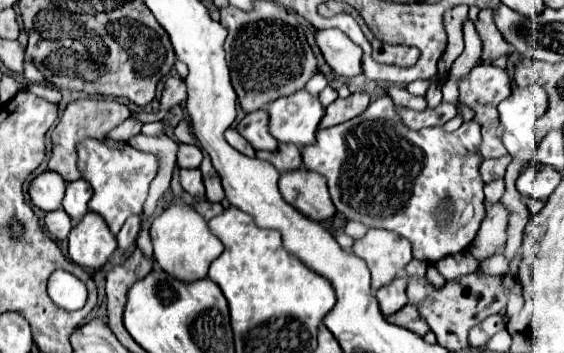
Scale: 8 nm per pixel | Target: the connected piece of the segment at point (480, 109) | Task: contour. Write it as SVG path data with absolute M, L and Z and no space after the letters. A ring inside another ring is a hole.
M478 63L476 67L470 69L468 75L458 79L458 91L460 91L460 103L470 107L474 111L474 119L482 125L482 145L480 153L484 159L490 157L502 157L506 155L506 147L502 145L502 125L498 119L498 103L510 95L510 77L504 69L494 67L494 65L484 65Z

